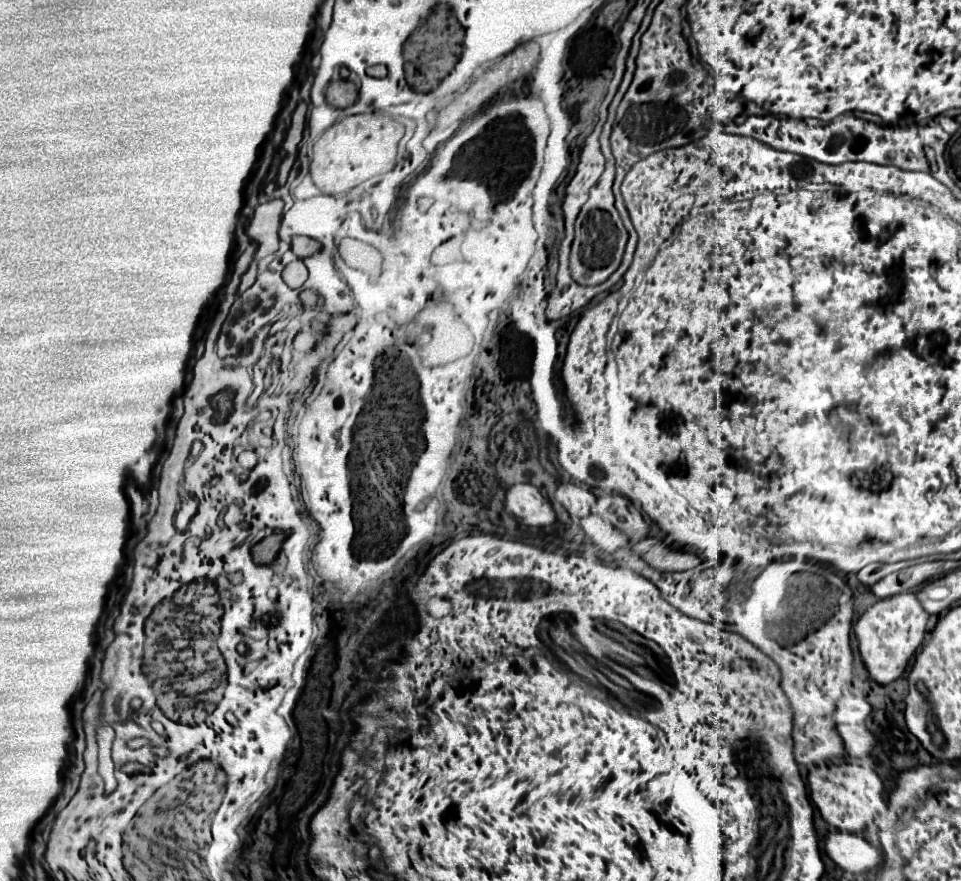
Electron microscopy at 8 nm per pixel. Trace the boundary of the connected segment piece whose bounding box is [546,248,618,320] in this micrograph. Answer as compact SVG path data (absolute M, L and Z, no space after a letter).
M566 248L562 258L558 258L556 284L554 284L552 292L548 294L546 316L550 320L566 318L566 316L578 312L582 306L586 306L596 294L612 288L616 282L618 282L618 278L608 278L598 286L576 286L576 282L570 276L570 270L568 270L568 248Z

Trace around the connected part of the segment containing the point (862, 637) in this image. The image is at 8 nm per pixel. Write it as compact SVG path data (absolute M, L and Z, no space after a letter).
M900 594L872 604L854 624L854 636L858 640L858 652L866 666L870 680L878 684L890 684L902 676L908 660L918 650L924 638L928 614L920 608L914 594Z

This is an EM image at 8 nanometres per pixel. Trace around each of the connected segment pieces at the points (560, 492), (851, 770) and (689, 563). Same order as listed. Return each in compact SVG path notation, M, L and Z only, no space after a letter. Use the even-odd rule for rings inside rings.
M560 484L558 490L554 492L554 498L574 518L588 516L592 504L596 502L596 496L578 484Z
M854 760L812 768L808 772L808 786L810 786L810 798L820 810L822 818L838 830L858 834L862 832L862 828L872 826L876 812L886 812L882 780L872 768L858 764Z
M644 538L638 544L634 544L630 550L640 558L644 558L644 562L658 572L682 572L696 568L700 564L700 558L696 554L670 550L658 538Z

